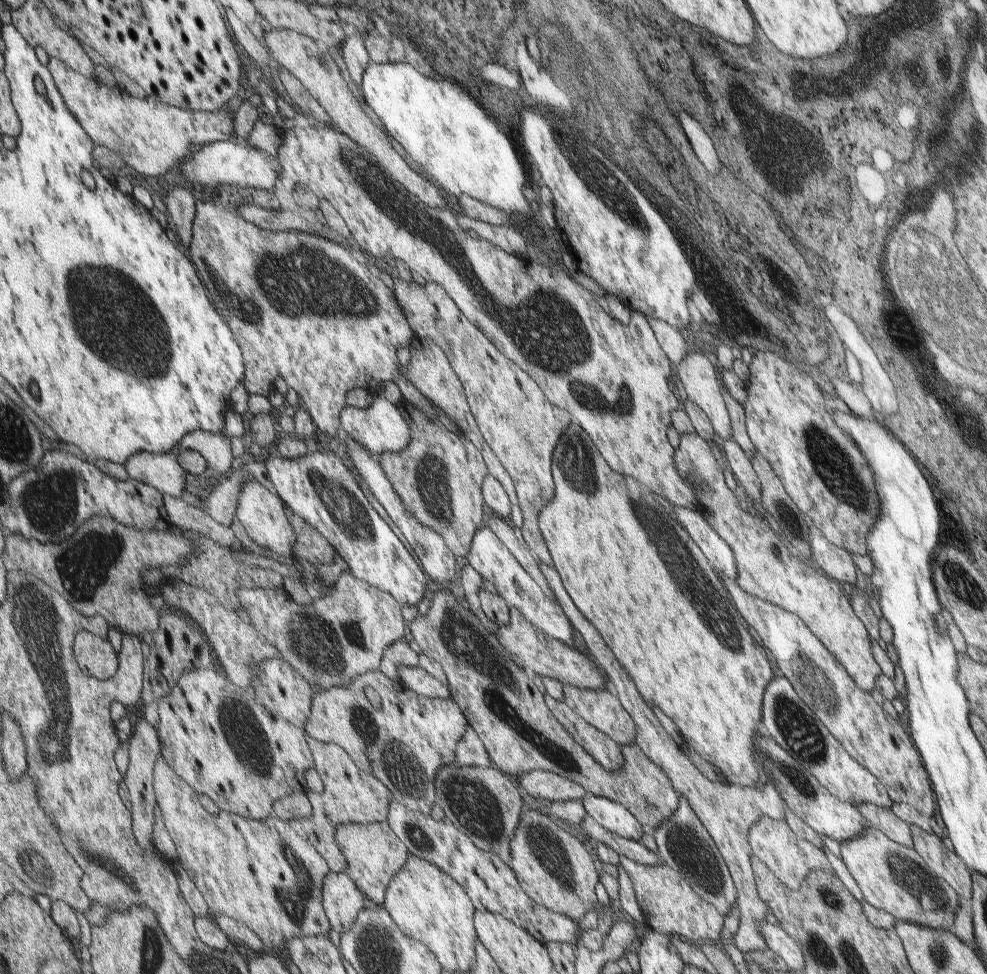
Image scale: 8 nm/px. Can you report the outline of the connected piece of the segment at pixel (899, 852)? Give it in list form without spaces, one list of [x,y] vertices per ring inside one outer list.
[[[867,827],[855,838],[840,843],[840,850],[842,861],[860,887],[864,900],[892,914],[897,921],[914,921],[936,930],[952,931],[960,908],[968,904],[947,880],[936,876],[916,848],[902,846],[880,830]]]

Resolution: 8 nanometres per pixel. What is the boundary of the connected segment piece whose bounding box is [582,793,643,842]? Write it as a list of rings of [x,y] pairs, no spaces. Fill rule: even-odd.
[[[588,793],[582,803],[586,814],[608,832],[636,842],[643,839],[642,826],[638,824],[639,820],[634,820],[630,812],[624,806],[620,806],[620,803],[614,804],[606,797],[599,797],[593,793]]]

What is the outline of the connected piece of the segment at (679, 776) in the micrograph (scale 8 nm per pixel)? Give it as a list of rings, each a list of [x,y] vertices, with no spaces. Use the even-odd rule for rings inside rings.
[[[539,561],[539,565],[542,574],[546,577],[554,593],[555,601],[562,606],[574,629],[581,634],[585,650],[606,672],[612,692],[618,697],[618,700],[624,706],[624,710],[627,710],[630,716],[632,716],[632,720],[634,720],[636,726],[635,743],[671,777],[676,792],[679,793],[679,796],[686,797],[690,808],[694,810],[696,816],[702,821],[702,826],[706,828],[708,834],[710,834],[712,840],[716,843],[720,854],[722,854],[722,858],[726,863],[730,876],[732,876],[738,894],[735,907],[740,910],[740,924],[738,924],[738,931],[732,938],[733,944],[742,953],[754,952],[754,950],[764,952],[767,946],[759,927],[762,920],[764,920],[764,916],[769,914],[769,912],[768,904],[759,895],[758,881],[755,879],[750,830],[763,815],[768,815],[772,819],[785,820],[785,812],[788,809],[786,802],[782,800],[782,796],[778,794],[774,782],[770,782],[769,777],[768,782],[764,784],[764,788],[756,786],[756,788],[744,789],[729,782],[726,784],[712,782],[712,780],[708,780],[704,774],[700,773],[700,770],[692,763],[684,751],[680,749],[680,746],[672,739],[672,736],[662,727],[662,723],[658,720],[658,717],[654,714],[649,704],[646,704],[646,700],[640,694],[640,690],[636,688],[634,680],[616,662],[616,658],[612,656],[610,648],[600,638],[598,630],[586,618],[582,618],[580,610],[576,610],[576,605],[568,592],[566,592],[566,588],[562,584],[562,578],[560,578],[560,574],[558,574],[555,566],[546,566],[541,561]]]

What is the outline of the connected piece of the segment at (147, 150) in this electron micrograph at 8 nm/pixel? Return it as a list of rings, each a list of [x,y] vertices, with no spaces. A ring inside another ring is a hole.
[[[56,57],[50,58],[49,67],[58,79],[68,106],[96,144],[122,154],[124,162],[150,182],[179,166],[179,162],[191,154],[191,146],[198,149],[215,142],[246,139],[236,132],[238,110],[214,114],[189,111],[150,98],[136,98],[120,84],[112,88],[112,84],[104,84],[97,77],[84,76]]]

